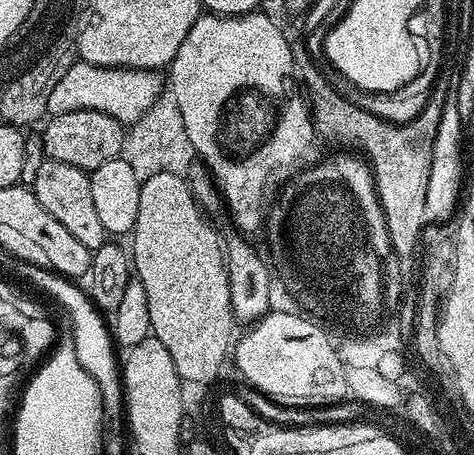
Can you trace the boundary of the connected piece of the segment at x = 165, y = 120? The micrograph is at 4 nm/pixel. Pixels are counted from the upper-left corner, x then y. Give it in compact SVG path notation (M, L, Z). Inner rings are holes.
M159 94L152 108L126 130L124 157L139 180L156 176L158 172L185 175L195 165L196 155L188 140L188 132L184 132L184 116L180 116L180 104L176 104L173 94Z

